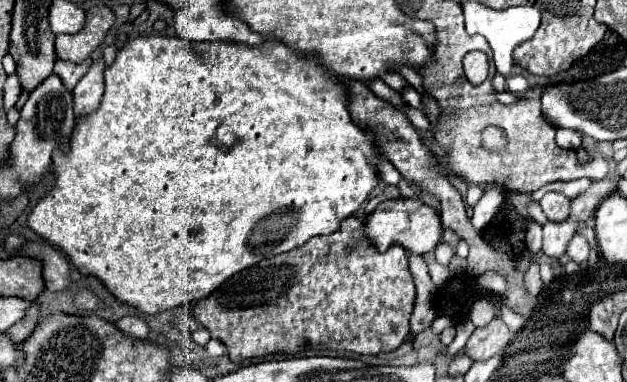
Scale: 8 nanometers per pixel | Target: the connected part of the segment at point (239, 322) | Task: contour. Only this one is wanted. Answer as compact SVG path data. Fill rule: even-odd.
M348 216L342 220L342 228L338 232L318 236L302 248L272 256L260 262L260 266L238 272L214 294L196 304L196 318L212 338L226 344L232 362L268 354L294 356L302 350L350 350L362 356L396 350L410 334L408 322L416 300L414 278L402 246L394 244L386 252L376 252L364 232L364 220Z

